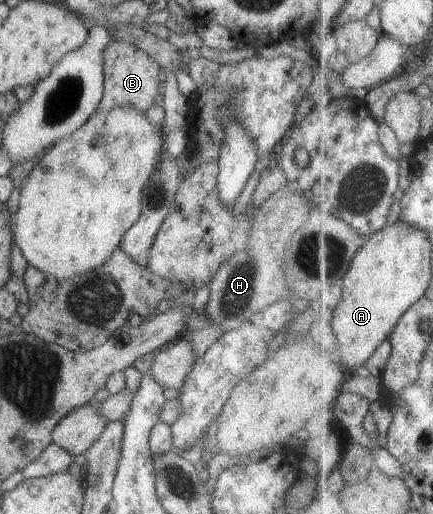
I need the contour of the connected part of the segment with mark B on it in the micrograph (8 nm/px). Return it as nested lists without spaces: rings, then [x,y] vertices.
[[[112,40],[102,48],[103,92],[102,99],[95,107],[98,112],[108,112],[118,106],[130,106],[145,113],[153,104],[152,99],[159,94],[158,80],[160,68],[142,50],[127,41]]]

